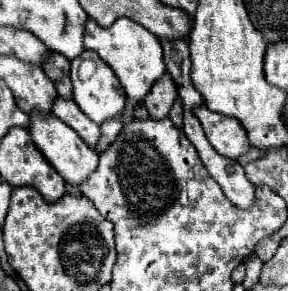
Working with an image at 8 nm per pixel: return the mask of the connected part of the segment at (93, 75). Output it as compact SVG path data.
M84 51L80 57L76 57L72 61L70 67L70 79L72 79L72 97L76 101L76 105L94 121L94 123L104 123L106 119L118 117L124 109L126 103L126 93L122 89L122 85L118 83L118 77L114 75L114 71L94 53L94 51Z

